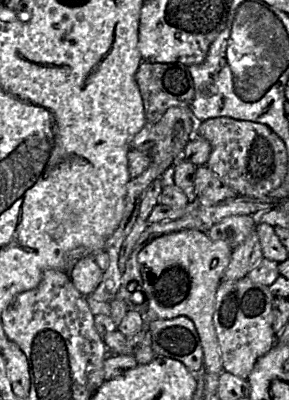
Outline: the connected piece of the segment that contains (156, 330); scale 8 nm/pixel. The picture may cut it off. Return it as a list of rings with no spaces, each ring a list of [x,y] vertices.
[[[178,316],[148,323],[151,348],[157,357],[181,362],[190,373],[203,368],[203,348],[191,319]]]

